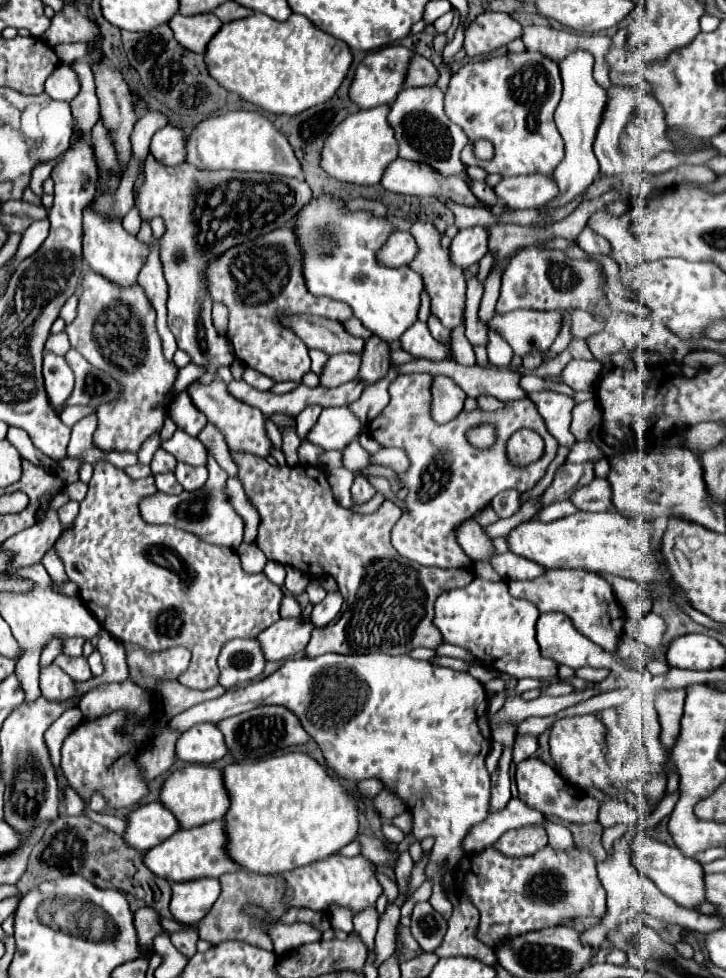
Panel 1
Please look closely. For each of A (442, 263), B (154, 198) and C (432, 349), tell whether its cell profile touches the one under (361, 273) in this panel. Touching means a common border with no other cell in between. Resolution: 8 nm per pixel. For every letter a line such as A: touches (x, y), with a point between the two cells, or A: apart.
A: touches (419, 272)
B: touches (301, 208)
C: touches (407, 328)

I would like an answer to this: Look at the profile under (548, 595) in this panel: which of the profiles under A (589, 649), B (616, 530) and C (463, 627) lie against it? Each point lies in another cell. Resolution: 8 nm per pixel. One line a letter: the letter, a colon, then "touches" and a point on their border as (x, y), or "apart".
A: touches (578, 630)
B: touches (574, 569)
C: touches (522, 598)

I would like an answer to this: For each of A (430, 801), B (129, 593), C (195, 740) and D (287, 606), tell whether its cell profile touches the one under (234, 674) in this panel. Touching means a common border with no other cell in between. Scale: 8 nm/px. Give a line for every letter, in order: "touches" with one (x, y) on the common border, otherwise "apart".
A: touches (242, 684)
B: touches (221, 649)
C: apart
D: apart

